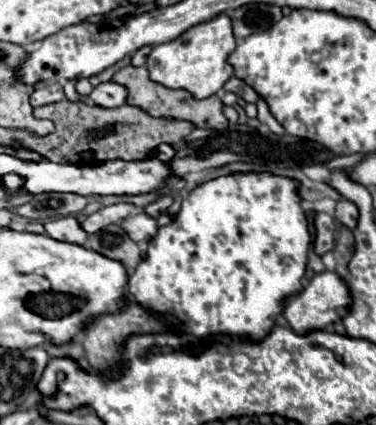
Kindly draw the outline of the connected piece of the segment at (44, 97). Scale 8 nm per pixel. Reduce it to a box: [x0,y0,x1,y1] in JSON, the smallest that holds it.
[31,83,65,107]

